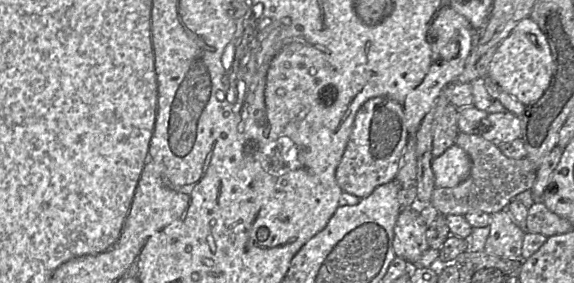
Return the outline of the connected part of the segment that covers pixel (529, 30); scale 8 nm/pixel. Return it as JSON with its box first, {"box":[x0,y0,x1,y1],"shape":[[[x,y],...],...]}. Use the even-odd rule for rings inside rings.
{"box":[486,18,553,106],"shape":[[[531,18],[522,19],[502,41],[490,62],[486,78],[493,80],[503,90],[515,97],[525,106],[537,102],[548,88],[553,71],[553,58],[548,41],[538,24]]]}

